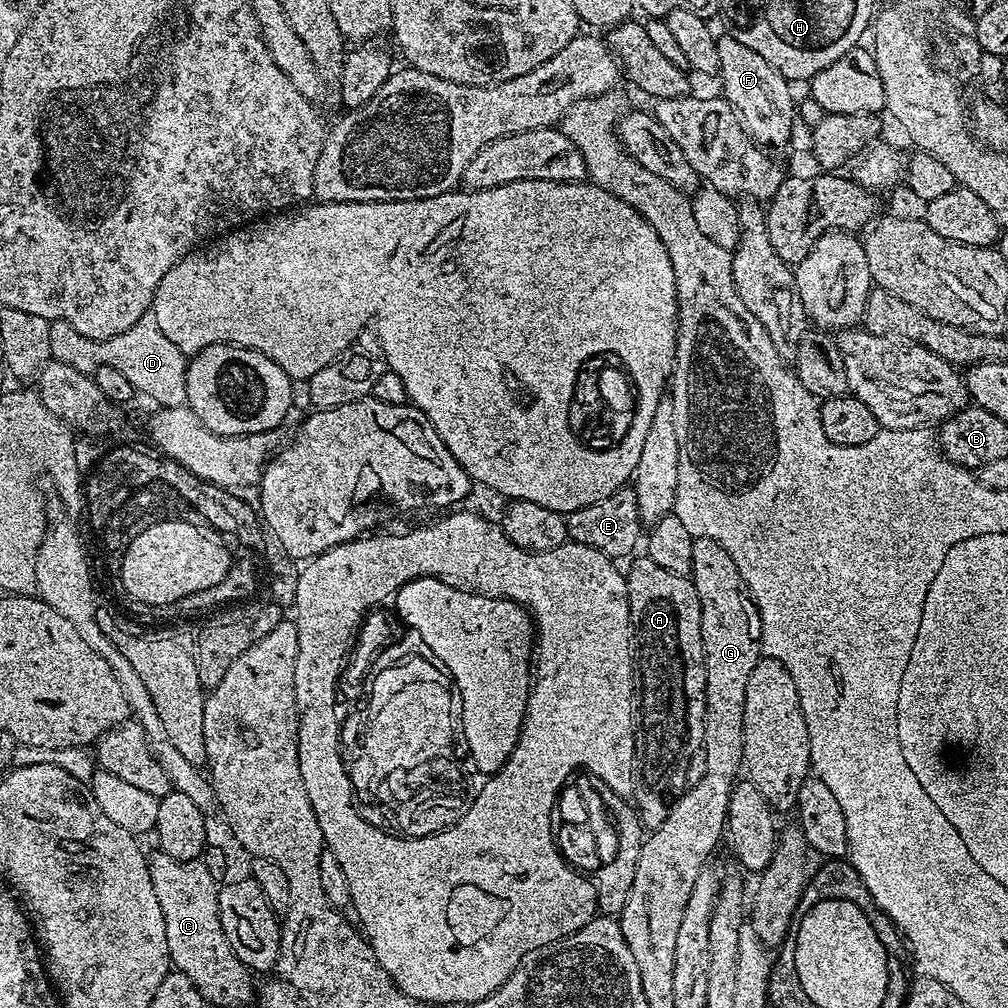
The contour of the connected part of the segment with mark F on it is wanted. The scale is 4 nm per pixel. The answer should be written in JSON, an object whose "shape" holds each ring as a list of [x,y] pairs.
{"shape":[[[724,34],[716,41],[718,46],[718,62],[720,71],[718,80],[724,83],[723,99],[732,105],[732,109],[740,115],[740,122],[745,132],[765,149],[789,147],[792,123],[798,119],[798,104],[792,100],[793,85],[762,54],[750,50],[750,46],[742,46],[738,38]]]}

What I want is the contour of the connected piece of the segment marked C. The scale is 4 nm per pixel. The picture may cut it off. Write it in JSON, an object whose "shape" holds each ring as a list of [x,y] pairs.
{"shape":[[[157,851],[148,861],[150,882],[154,882],[154,898],[158,898],[158,906],[162,906],[162,922],[166,922],[166,946],[171,967],[183,972],[186,978],[214,1006],[220,1004],[248,1004],[254,1000],[253,973],[234,954],[226,934],[222,930],[222,918],[218,914],[218,898],[220,888],[218,882],[210,876],[201,859],[179,860],[170,858],[166,853]]]}

